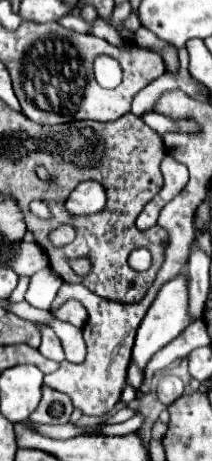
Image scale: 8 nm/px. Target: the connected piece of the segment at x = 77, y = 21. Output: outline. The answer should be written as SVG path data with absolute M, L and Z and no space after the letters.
M65 16L59 22L61 22L61 26L69 28L69 30L75 30L75 32L81 32L81 34L89 34L91 28L93 28L93 22L91 24L85 22L83 16Z

